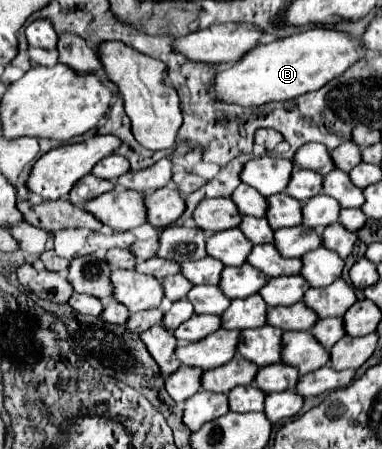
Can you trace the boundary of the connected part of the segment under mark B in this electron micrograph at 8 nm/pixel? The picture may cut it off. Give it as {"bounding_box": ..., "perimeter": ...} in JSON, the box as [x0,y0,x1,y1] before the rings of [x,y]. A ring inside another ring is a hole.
{"bounding_box":[211,27,363,107],"perimeter":[[[325,27],[307,29],[303,33],[283,37],[251,49],[233,67],[219,71],[215,75],[211,93],[217,99],[223,99],[227,103],[237,103],[243,107],[295,99],[299,95],[317,91],[331,79],[343,75],[351,65],[355,65],[361,59],[359,49],[363,49],[361,41],[347,31],[325,29]]]}

